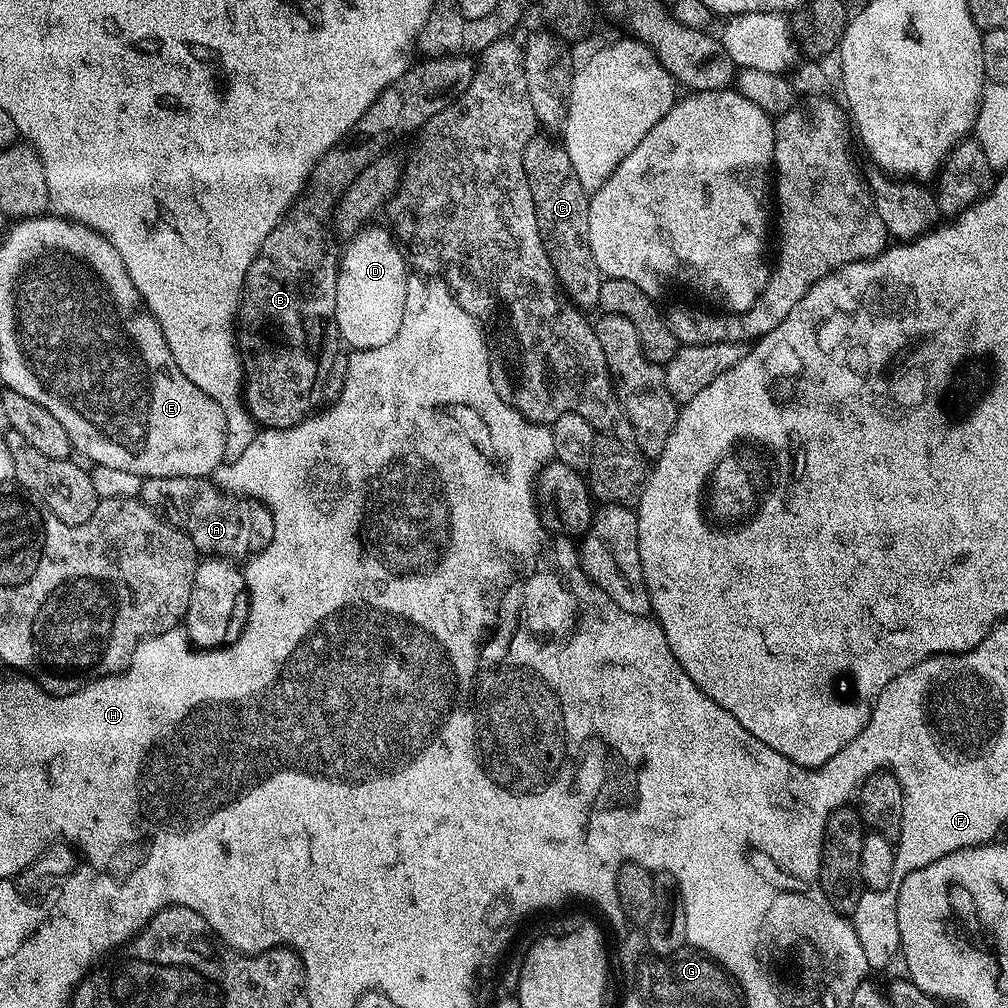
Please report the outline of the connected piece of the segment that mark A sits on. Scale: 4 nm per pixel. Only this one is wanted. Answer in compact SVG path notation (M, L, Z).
M179 476L166 478L155 485L157 494L164 496L163 515L191 538L192 544L201 557L233 558L232 556L244 555L247 557L249 555L248 528L244 525L239 510L232 505L233 497L221 491L208 478L199 481L200 492L196 492L192 484L195 484L193 477Z

